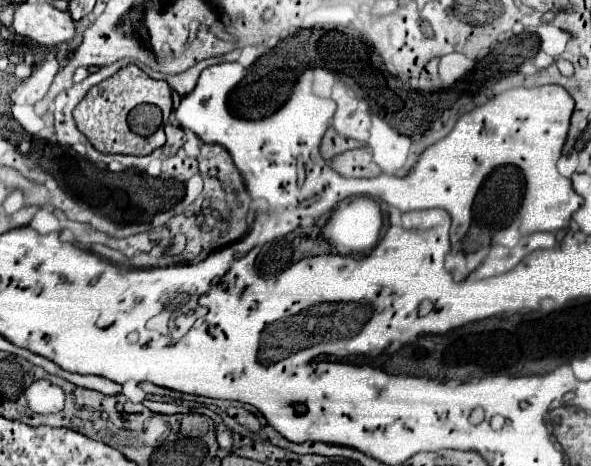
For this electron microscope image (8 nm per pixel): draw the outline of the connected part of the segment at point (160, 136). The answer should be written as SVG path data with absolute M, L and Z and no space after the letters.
M130 63L130 65L122 67L116 75L106 79L104 83L90 89L90 93L78 103L78 107L74 111L74 121L76 121L78 129L86 135L86 139L100 153L148 155L166 143L166 135L162 131L156 131L156 135L142 137L142 135L128 131L128 121L126 121L128 111L130 111L130 107L140 105L140 103L154 103L162 109L162 113L170 115L170 111L172 111L172 89L164 87L164 81L152 79L138 65Z

